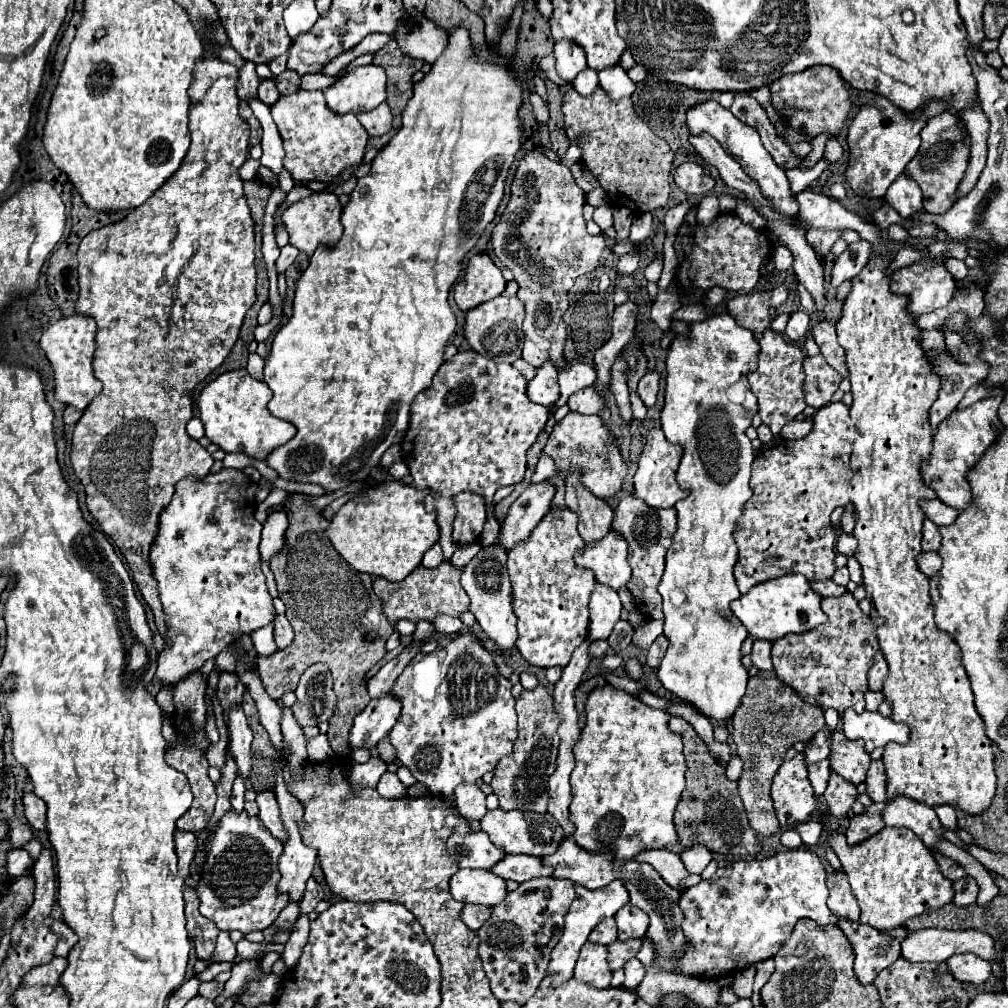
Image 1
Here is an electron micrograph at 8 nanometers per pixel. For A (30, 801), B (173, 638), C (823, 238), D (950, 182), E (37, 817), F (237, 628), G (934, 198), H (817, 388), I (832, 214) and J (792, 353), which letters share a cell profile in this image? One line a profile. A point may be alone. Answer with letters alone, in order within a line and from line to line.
A E
B F
C
D G
H
I
J

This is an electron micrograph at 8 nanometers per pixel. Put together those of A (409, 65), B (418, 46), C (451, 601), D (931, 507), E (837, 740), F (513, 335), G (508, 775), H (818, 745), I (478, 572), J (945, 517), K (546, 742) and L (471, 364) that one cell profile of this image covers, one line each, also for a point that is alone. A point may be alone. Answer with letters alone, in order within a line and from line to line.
A
B
C
D J
E
F
G K
H
I
L

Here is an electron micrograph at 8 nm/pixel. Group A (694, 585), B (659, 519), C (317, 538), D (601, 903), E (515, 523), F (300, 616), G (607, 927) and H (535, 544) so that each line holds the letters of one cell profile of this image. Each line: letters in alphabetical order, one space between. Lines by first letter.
A
B
C F
D
E
G
H

